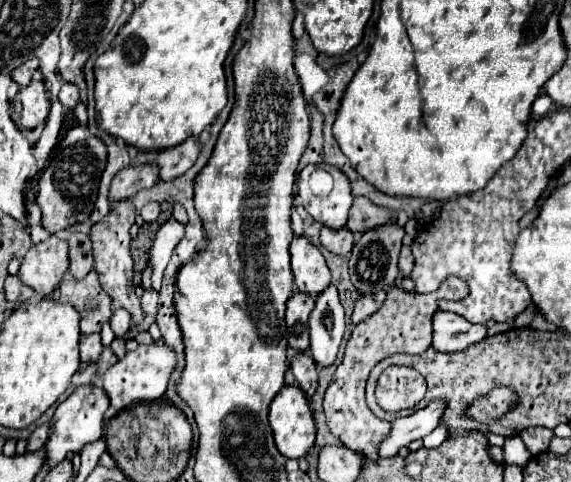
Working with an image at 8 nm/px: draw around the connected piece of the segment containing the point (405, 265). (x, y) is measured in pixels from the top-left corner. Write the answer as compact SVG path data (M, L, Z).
M404 246L404 248L402 248L402 254L400 254L400 274L402 274L402 276L410 276L412 268L414 268L412 250L410 250L410 246Z

